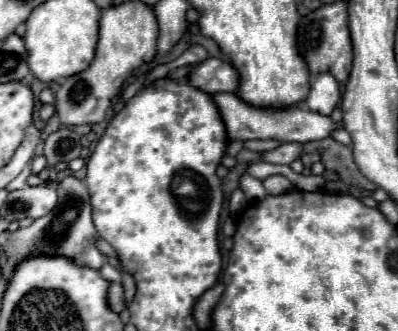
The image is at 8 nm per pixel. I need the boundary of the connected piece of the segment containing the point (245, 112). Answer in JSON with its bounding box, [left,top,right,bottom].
[211,93,341,141]

